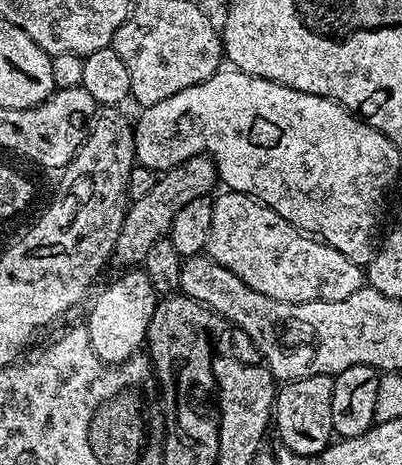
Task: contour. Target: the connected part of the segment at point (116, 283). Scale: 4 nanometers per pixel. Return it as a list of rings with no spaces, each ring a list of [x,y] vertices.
[[[126,268],[94,298],[90,319],[84,322],[92,348],[100,360],[117,364],[128,360],[143,349],[150,333],[150,318],[154,315],[156,293],[142,268]]]

